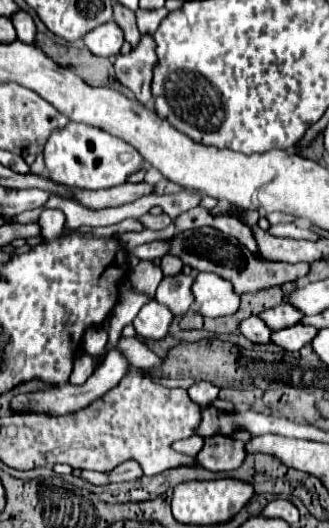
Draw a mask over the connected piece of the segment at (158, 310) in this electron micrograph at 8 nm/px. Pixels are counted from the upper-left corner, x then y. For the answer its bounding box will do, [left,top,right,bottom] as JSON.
[134,301,174,339]

